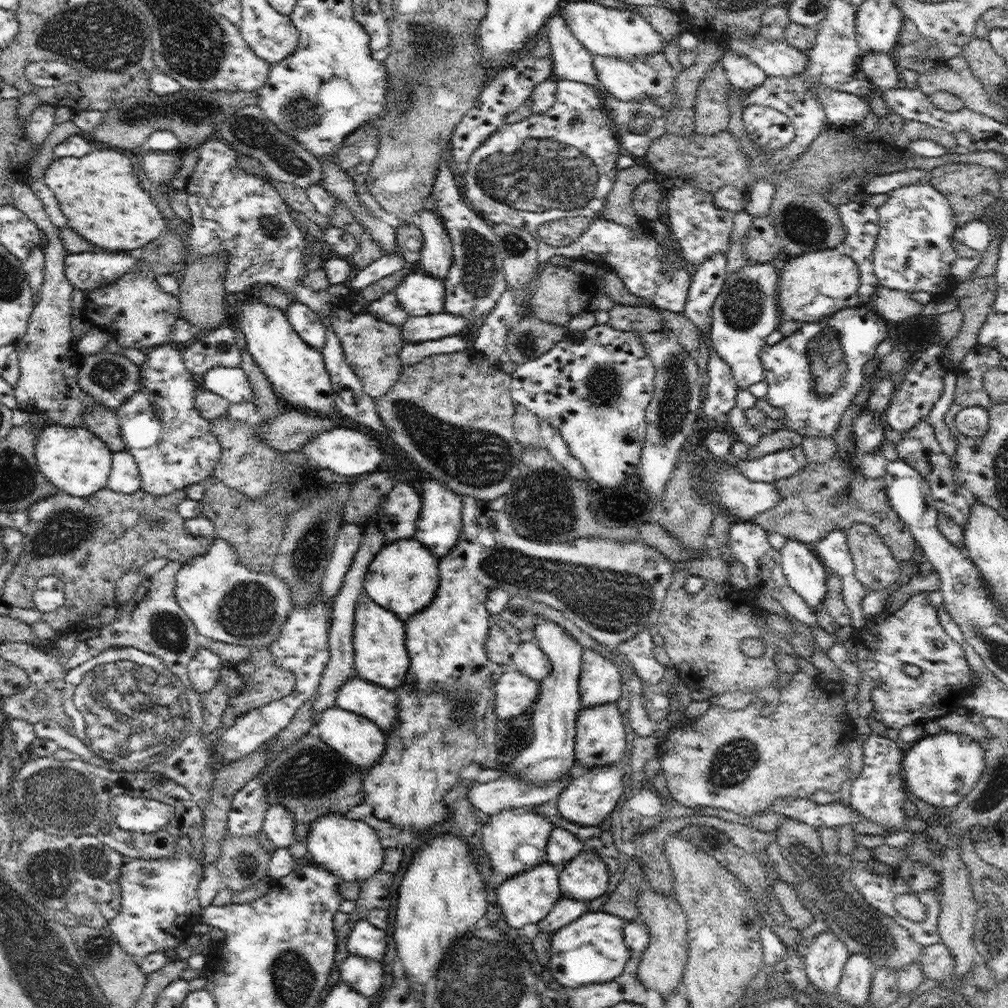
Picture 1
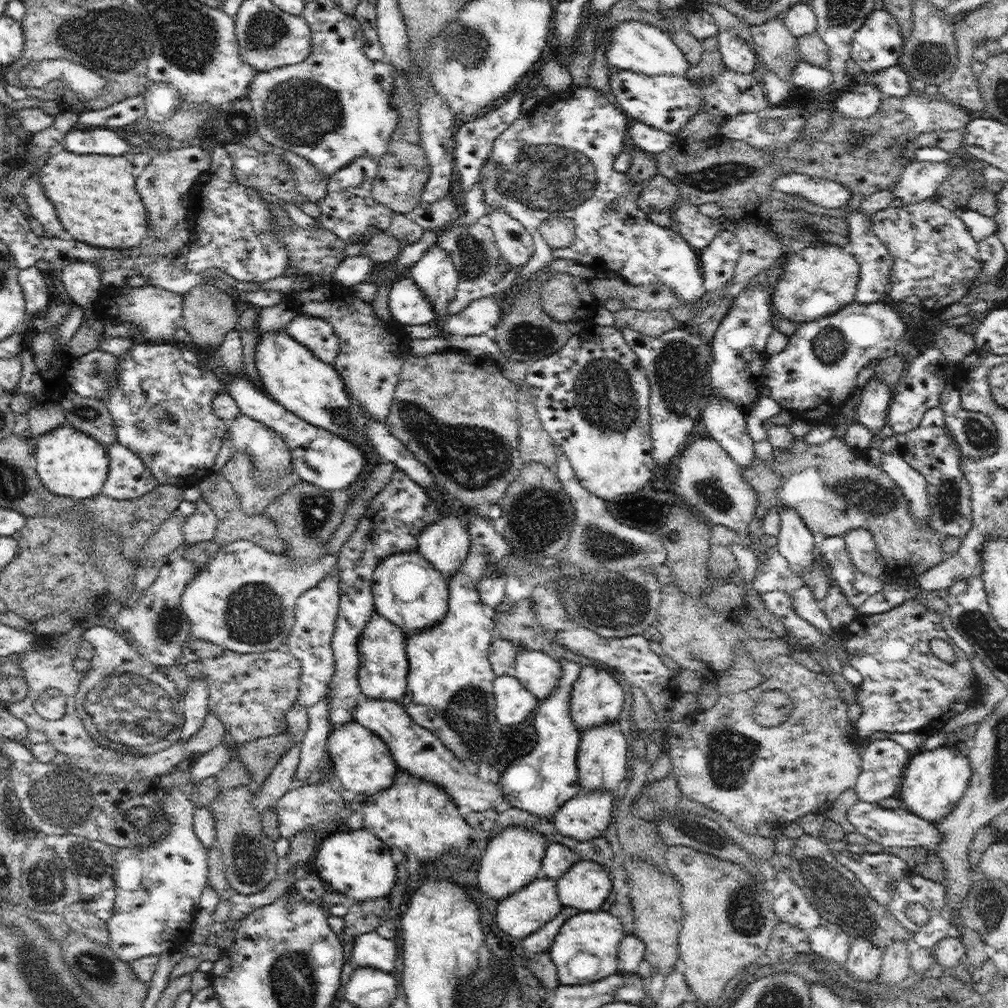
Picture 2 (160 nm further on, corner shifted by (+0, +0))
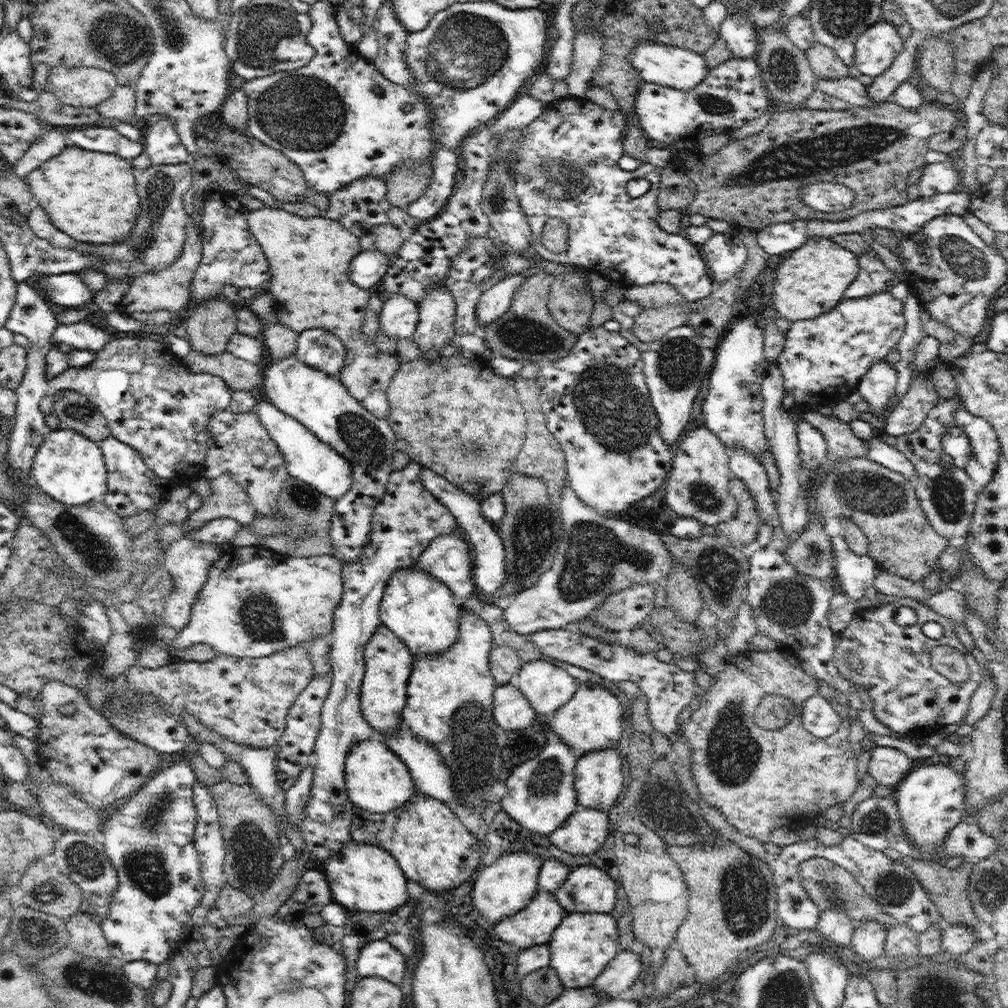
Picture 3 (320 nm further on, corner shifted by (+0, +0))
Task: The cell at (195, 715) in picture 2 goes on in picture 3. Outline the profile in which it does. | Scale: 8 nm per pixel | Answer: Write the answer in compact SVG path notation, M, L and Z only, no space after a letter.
M191 752L180 754L173 766L158 770L150 782L145 782L133 795L109 812L100 835L106 854L118 875L118 888L113 894L108 916L101 929L111 945L115 960L125 964L146 960L154 964L166 961L178 950L185 924L191 912L200 904L205 891L198 851L195 849L197 810L193 801L193 786L197 781L191 764Z

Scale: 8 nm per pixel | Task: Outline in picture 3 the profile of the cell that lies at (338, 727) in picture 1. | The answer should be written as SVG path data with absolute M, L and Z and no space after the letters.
M377 736L359 742L348 750L344 773L350 802L353 806L368 812L390 812L407 804L418 791L406 764Z

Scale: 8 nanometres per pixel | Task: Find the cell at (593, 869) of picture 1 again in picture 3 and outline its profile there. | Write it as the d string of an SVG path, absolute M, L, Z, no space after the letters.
M578 866L571 869L555 897L568 913L610 913L616 906L617 888L608 871Z

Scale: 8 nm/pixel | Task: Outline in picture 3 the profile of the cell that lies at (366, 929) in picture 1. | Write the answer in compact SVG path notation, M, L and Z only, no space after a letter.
M378 939L361 948L356 966L361 977L376 976L399 987L406 972L406 958L386 939Z

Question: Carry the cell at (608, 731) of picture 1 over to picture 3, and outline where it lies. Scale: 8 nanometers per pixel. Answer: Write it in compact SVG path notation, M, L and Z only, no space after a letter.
M617 748L592 750L575 765L577 803L608 813L622 796L622 757Z

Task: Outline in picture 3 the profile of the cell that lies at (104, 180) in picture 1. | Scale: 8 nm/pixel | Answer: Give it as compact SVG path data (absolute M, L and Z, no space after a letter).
M66 145L58 156L51 156L46 164L30 171L27 183L34 204L48 212L58 230L78 242L92 242L91 245L122 242L130 236L140 212L132 166L116 154Z

